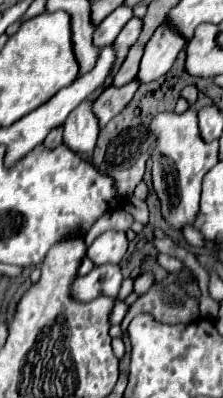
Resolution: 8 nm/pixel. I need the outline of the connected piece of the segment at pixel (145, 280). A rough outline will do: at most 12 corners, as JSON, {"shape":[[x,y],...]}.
{"shape":[[140,274],[134,292],[144,294],[154,284],[152,274]]}

